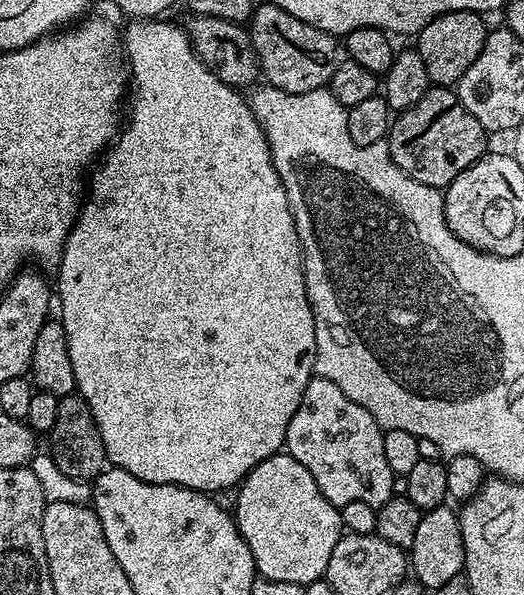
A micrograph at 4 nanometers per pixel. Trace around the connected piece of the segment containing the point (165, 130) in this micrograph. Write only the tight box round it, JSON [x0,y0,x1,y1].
[55,19,315,495]

